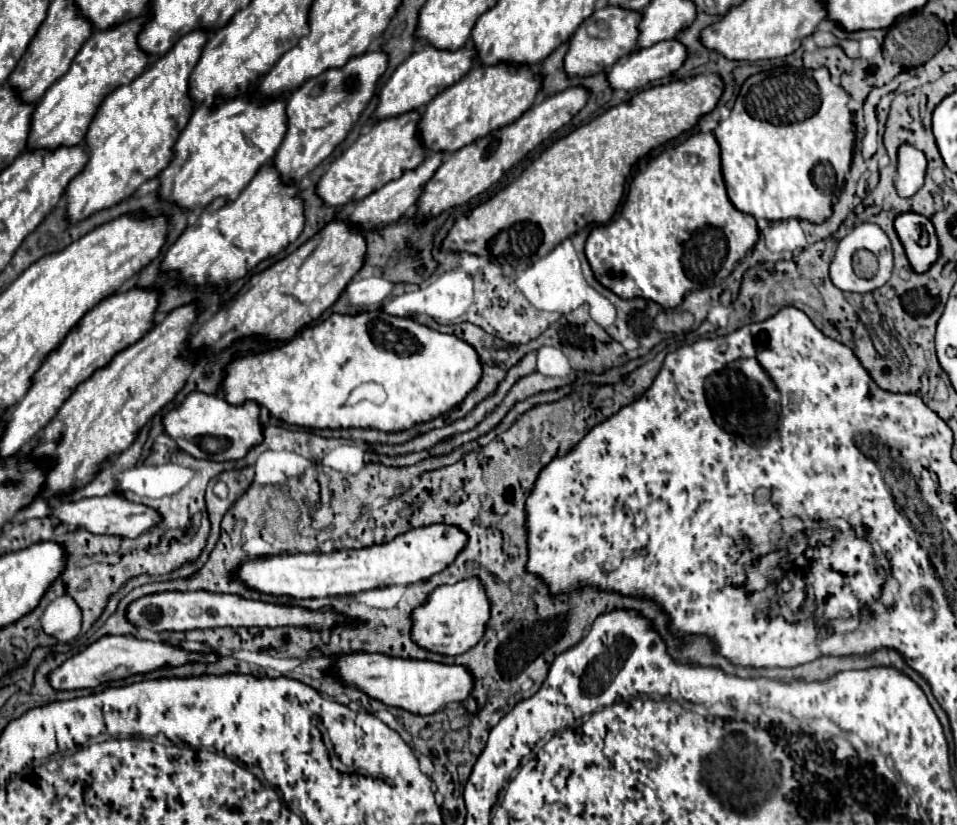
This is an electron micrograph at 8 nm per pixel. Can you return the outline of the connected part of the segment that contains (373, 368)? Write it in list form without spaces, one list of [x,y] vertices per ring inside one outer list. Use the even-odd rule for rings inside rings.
[[[369,311],[361,315],[337,315],[333,313],[319,325],[305,327],[295,339],[275,347],[267,353],[249,353],[237,357],[227,367],[227,379],[223,383],[225,399],[231,405],[243,405],[245,401],[257,401],[267,407],[277,419],[307,427],[307,429],[377,429],[385,433],[405,431],[419,423],[433,421],[449,413],[463,403],[463,397],[479,383],[483,367],[479,355],[471,345],[459,341],[455,335],[439,333],[421,325],[409,317],[393,317],[385,311]],[[363,383],[379,383],[387,399],[381,405],[347,405],[349,395]]]

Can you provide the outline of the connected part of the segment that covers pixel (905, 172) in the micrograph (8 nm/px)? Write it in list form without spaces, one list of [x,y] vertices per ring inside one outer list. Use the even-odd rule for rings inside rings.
[[[903,145],[899,149],[899,167],[897,167],[895,189],[901,197],[913,197],[923,187],[925,167],[927,167],[927,159],[925,159],[923,151],[919,151],[911,145]]]

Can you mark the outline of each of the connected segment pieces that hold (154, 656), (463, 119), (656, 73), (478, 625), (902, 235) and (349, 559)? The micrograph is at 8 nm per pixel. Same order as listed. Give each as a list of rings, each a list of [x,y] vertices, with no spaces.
[[[105,635],[99,641],[91,643],[85,651],[67,659],[57,671],[51,673],[49,681],[55,689],[93,689],[107,681],[125,679],[139,673],[151,673],[155,669],[163,669],[163,665],[187,665],[187,661],[203,661],[215,663],[219,659],[213,651],[187,651],[181,645],[171,645],[167,641],[143,641],[133,635]]]
[[[475,65],[461,81],[447,87],[431,103],[425,105],[417,133],[427,151],[453,153],[461,147],[485,137],[487,133],[517,121],[535,101],[541,89],[541,77],[533,75],[529,67]]]
[[[661,41],[647,49],[637,49],[621,57],[609,71],[607,81],[613,91],[635,91],[643,85],[663,79],[677,71],[687,57],[687,49],[679,41]]]
[[[469,577],[457,581],[455,585],[437,587],[431,593],[429,601],[413,611],[411,635],[413,641],[427,651],[441,655],[461,655],[481,641],[489,617],[491,617],[491,609],[483,583],[477,577]]]
[[[901,213],[895,231],[915,273],[925,273],[939,257],[939,239],[931,221],[919,213]]]
[[[435,523],[417,529],[409,529],[399,537],[383,543],[369,545],[367,549],[343,549],[333,553],[295,553],[295,555],[275,555],[255,561],[245,561],[237,579],[247,587],[271,593],[271,595],[291,595],[295,599],[309,597],[335,597],[353,595],[377,587],[389,585],[411,585],[425,581],[435,573],[441,573],[455,557],[465,549],[467,533],[457,525]]]

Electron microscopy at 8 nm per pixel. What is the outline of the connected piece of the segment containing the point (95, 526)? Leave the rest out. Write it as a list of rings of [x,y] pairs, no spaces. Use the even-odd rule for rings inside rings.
[[[119,493],[81,499],[81,501],[61,501],[61,503],[51,507],[51,517],[59,519],[61,523],[69,523],[69,525],[87,529],[91,533],[119,535],[119,537],[129,537],[129,539],[139,537],[141,533],[145,533],[145,531],[149,531],[149,529],[153,529],[155,525],[161,523],[161,515],[155,509],[151,509],[147,505],[131,503]]]

